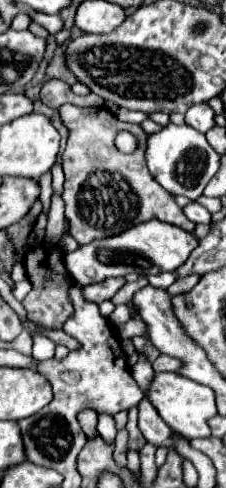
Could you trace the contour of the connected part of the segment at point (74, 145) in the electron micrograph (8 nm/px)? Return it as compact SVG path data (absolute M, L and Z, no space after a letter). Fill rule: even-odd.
M65 104L59 108L59 114L69 130L67 148L63 152L65 216L69 220L69 234L79 244L89 244L99 238L121 234L123 230L153 218L193 232L195 224L185 218L173 196L165 192L149 174L143 156L148 134L139 124L119 122L115 114L105 108L79 108L73 104ZM121 130L133 132L139 142L133 156L121 154L115 148L115 136Z

